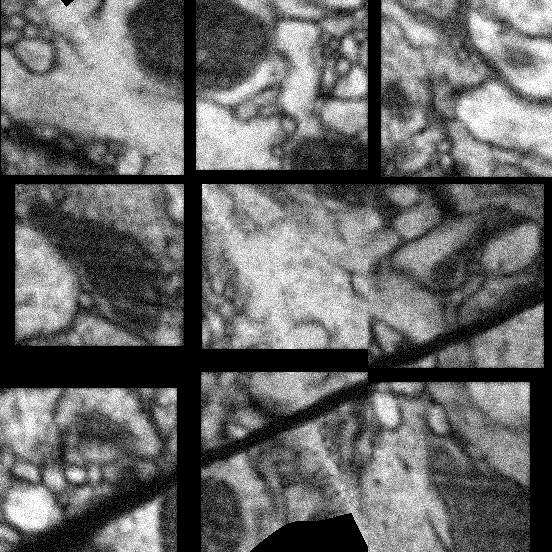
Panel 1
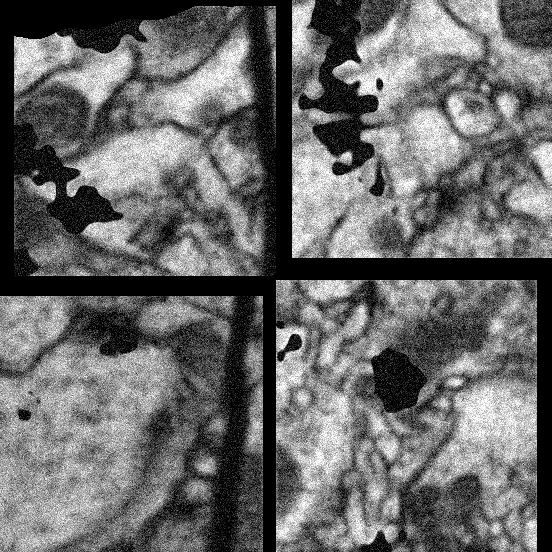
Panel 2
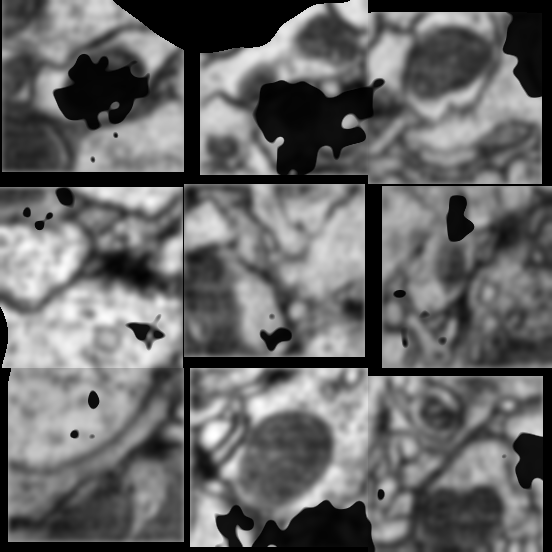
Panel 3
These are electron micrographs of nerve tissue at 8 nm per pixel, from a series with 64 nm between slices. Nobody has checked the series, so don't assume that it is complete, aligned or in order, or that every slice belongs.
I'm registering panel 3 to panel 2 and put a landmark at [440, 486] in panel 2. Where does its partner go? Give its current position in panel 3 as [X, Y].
[457, 492]

